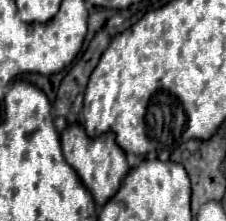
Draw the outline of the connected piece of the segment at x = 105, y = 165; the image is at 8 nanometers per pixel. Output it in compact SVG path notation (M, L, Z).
M68 123L68 127L62 131L62 151L64 151L64 159L68 161L68 165L76 169L82 183L92 193L98 205L104 205L104 199L116 193L116 187L120 187L120 179L128 173L126 155L118 147L114 133L102 133L100 137L88 137L80 123Z

